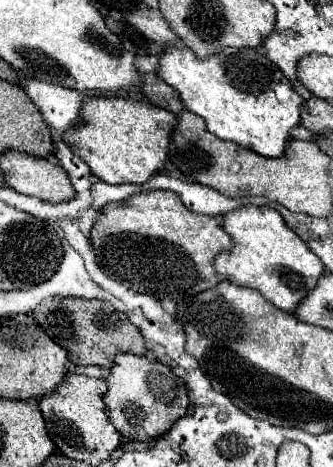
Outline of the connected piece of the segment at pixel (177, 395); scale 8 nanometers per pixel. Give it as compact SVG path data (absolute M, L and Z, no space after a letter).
M118 353L106 377L106 385L108 391L102 401L112 425L122 435L122 441L150 441L164 435L188 407L188 391L184 381L176 377L170 367L150 361L144 355Z

